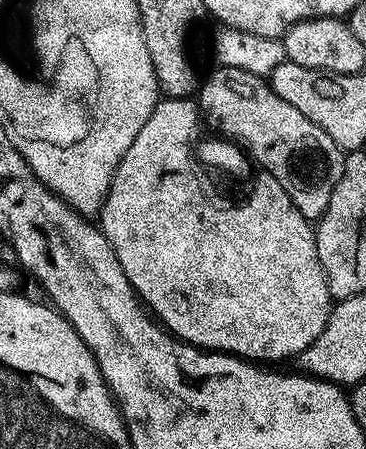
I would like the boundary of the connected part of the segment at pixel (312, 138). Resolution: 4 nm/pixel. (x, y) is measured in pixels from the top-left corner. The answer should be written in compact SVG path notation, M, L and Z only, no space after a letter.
M216 67L214 71L206 80L204 77L200 85L200 111L217 120L218 126L226 133L221 132L230 141L244 145L248 155L254 161L257 159L261 163L260 167L268 172L271 178L275 178L275 182L279 182L283 190L287 190L291 202L299 210L299 214L303 214L303 218L310 222L320 220L327 210L327 204L331 202L331 190L335 190L335 182L339 182L343 174L346 153L326 132L319 130L319 126L311 122L311 118L299 114L299 110L295 110L291 102L283 102L283 98L279 98L279 94L273 92L266 77L256 76L241 69Z

